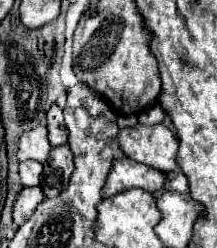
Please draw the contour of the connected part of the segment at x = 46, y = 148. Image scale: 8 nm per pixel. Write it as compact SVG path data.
M37 125L35 129L29 129L27 133L23 133L23 137L19 137L19 149L17 149L19 161L35 159L43 163L47 161L49 151L51 151L51 145L47 141L47 129L43 125Z

